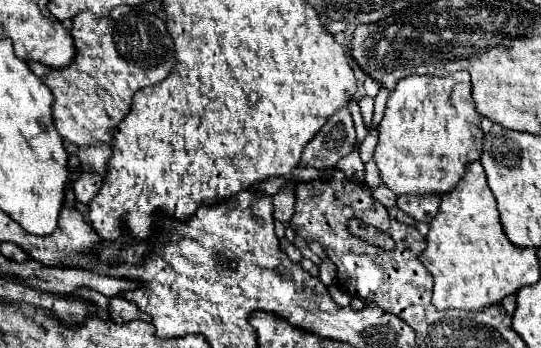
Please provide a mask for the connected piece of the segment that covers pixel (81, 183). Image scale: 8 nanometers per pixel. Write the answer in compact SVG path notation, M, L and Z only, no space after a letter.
M94 172L80 174L80 178L72 184L74 194L76 194L76 200L82 202L82 204L88 204L98 194L100 186L102 186L102 176L98 176Z

